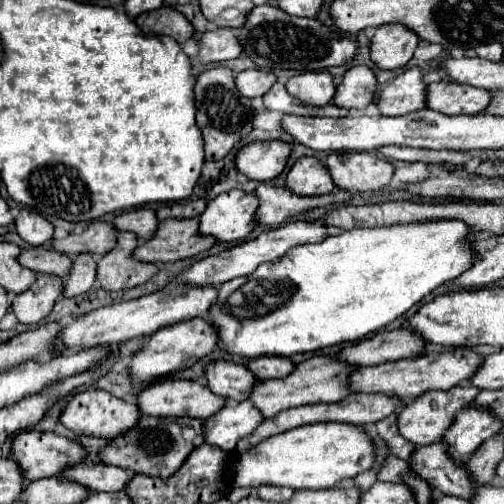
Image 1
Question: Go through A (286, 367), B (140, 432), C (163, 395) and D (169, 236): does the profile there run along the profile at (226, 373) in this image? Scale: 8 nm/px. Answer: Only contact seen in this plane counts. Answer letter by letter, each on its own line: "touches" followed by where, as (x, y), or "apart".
A: touches (252, 371)
B: apart
C: touches (216, 394)
D: apart

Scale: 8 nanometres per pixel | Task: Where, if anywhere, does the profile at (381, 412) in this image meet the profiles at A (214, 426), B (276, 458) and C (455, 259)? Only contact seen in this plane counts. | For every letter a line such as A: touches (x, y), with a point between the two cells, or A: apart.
A: touches (248, 435)
B: touches (304, 425)
C: apart

